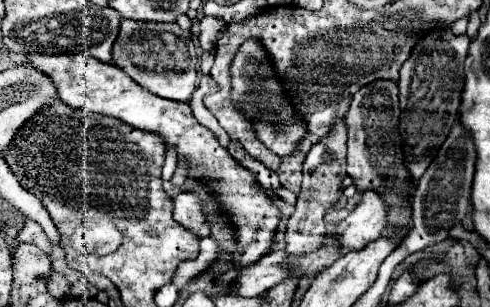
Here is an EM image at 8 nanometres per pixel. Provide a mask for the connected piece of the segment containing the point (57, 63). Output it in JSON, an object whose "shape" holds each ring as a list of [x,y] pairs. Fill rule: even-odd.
{"shape":[[[80,52],[80,54],[28,54],[28,64],[52,78],[54,86],[58,88],[58,96],[64,104],[90,110],[90,112],[98,112],[98,114],[106,114],[106,116],[114,116],[134,128],[160,134],[162,138],[166,138],[168,146],[178,148],[180,160],[182,156],[190,156],[190,152],[206,152],[206,148],[210,148],[210,156],[212,156],[218,148],[222,148],[208,128],[200,124],[186,124],[186,122],[196,122],[186,102],[178,104],[178,101],[160,98],[152,92],[146,92],[134,80],[130,80],[126,72],[116,68],[112,62],[100,62],[94,56]],[[172,136],[176,138],[180,136],[180,138],[174,142]]]}

